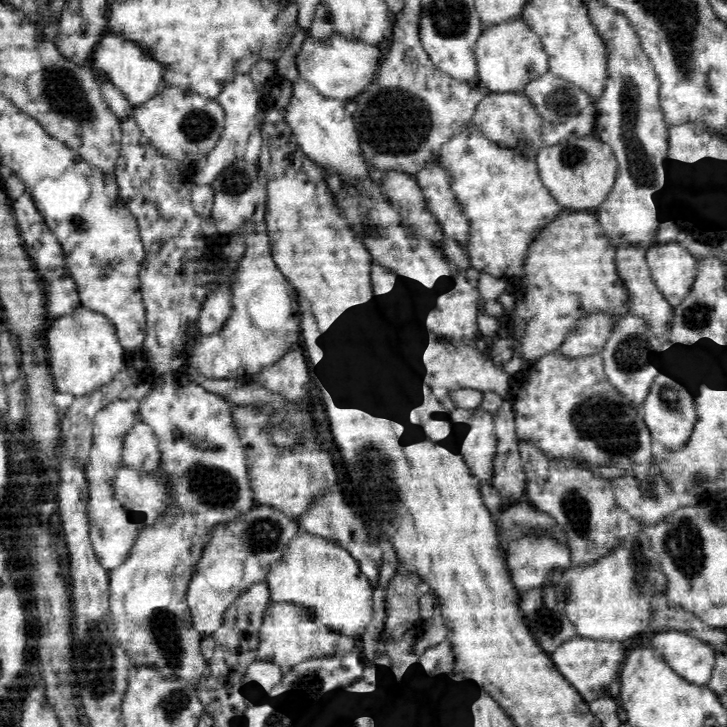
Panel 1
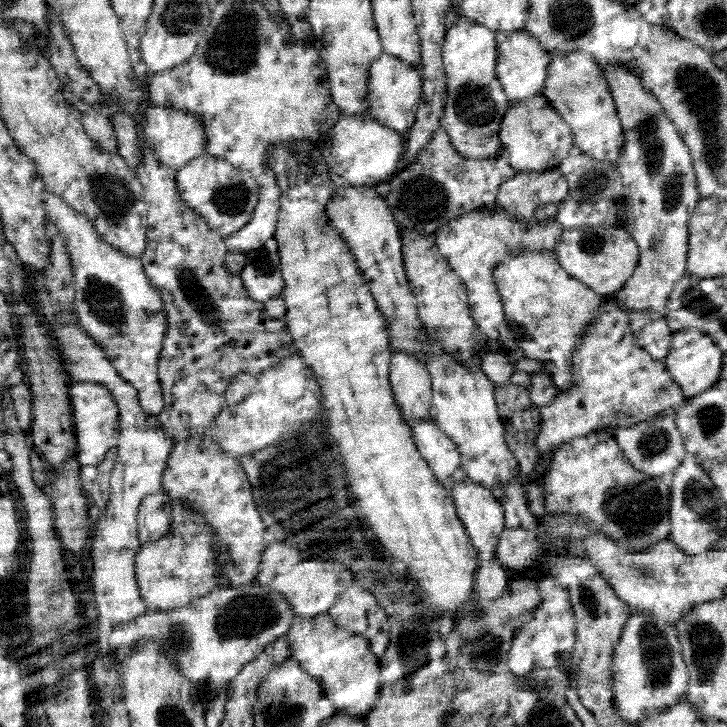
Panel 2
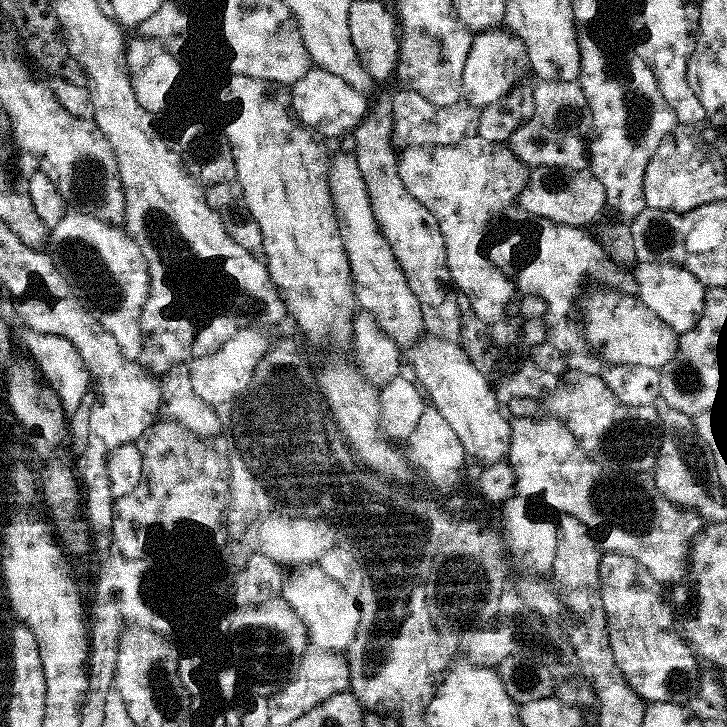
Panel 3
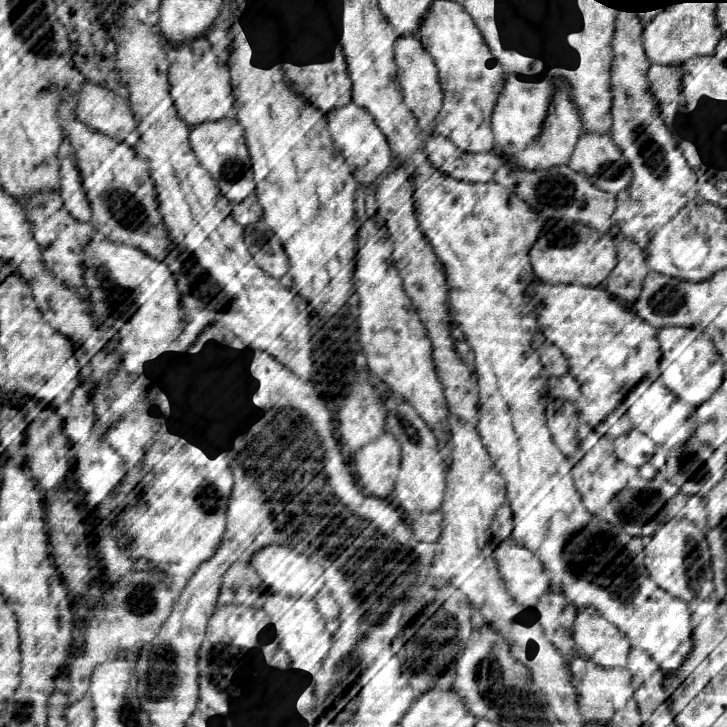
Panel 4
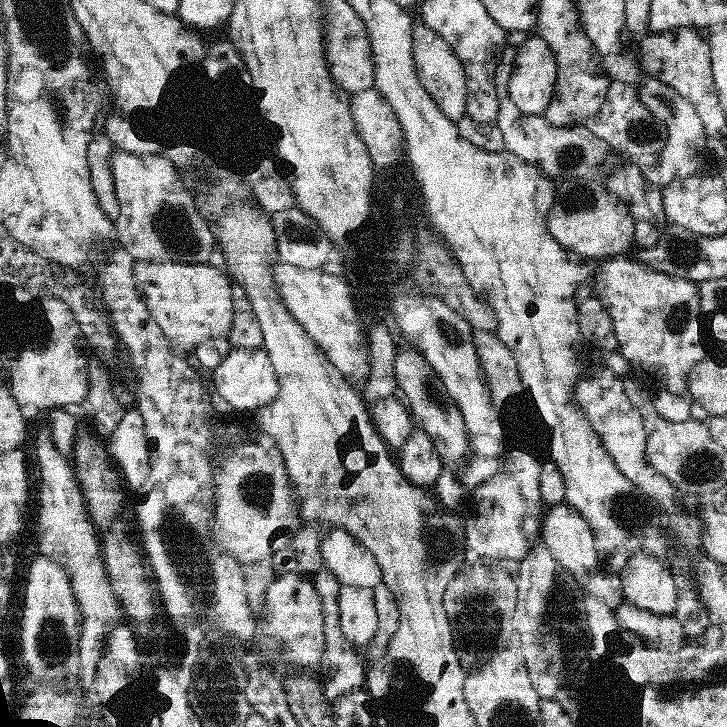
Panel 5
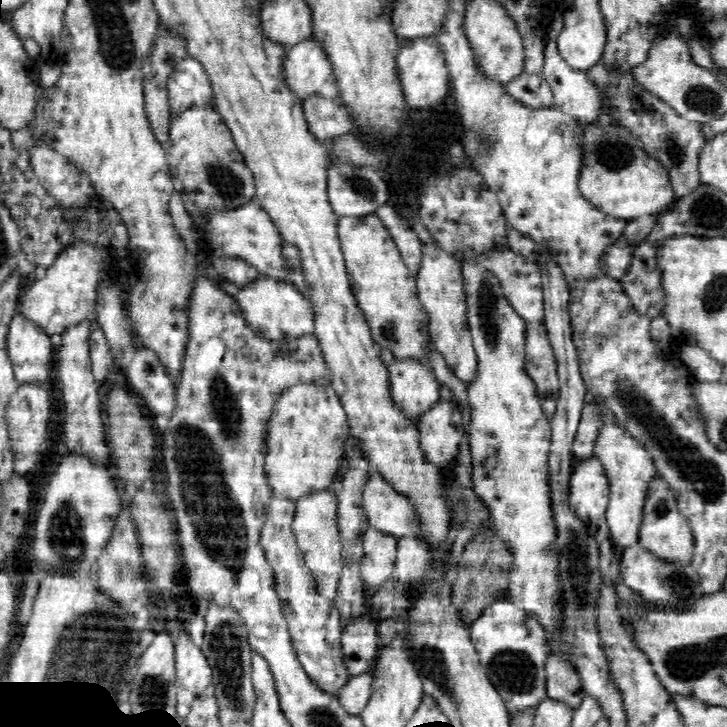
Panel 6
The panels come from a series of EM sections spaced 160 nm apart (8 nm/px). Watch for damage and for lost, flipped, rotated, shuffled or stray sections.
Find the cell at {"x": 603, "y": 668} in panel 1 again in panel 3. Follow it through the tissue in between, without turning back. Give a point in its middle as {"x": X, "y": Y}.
{"x": 549, "y": 723}

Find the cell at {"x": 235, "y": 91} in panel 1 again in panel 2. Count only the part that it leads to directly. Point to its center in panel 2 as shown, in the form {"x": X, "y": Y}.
{"x": 262, "y": 225}

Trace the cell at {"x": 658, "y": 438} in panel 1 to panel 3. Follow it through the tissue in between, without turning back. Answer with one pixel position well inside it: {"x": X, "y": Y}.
{"x": 686, "y": 471}

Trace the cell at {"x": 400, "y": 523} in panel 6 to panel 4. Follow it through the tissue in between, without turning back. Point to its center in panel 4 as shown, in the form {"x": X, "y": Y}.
{"x": 286, "y": 573}

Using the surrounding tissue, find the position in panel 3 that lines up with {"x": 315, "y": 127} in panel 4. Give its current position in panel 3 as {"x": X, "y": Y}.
{"x": 282, "y": 104}

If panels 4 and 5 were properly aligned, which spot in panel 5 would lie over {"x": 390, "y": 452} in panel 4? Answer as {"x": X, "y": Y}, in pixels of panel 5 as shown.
{"x": 431, "y": 425}

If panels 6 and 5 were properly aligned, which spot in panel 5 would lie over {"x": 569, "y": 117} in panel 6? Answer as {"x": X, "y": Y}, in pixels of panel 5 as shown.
{"x": 521, "y": 165}

